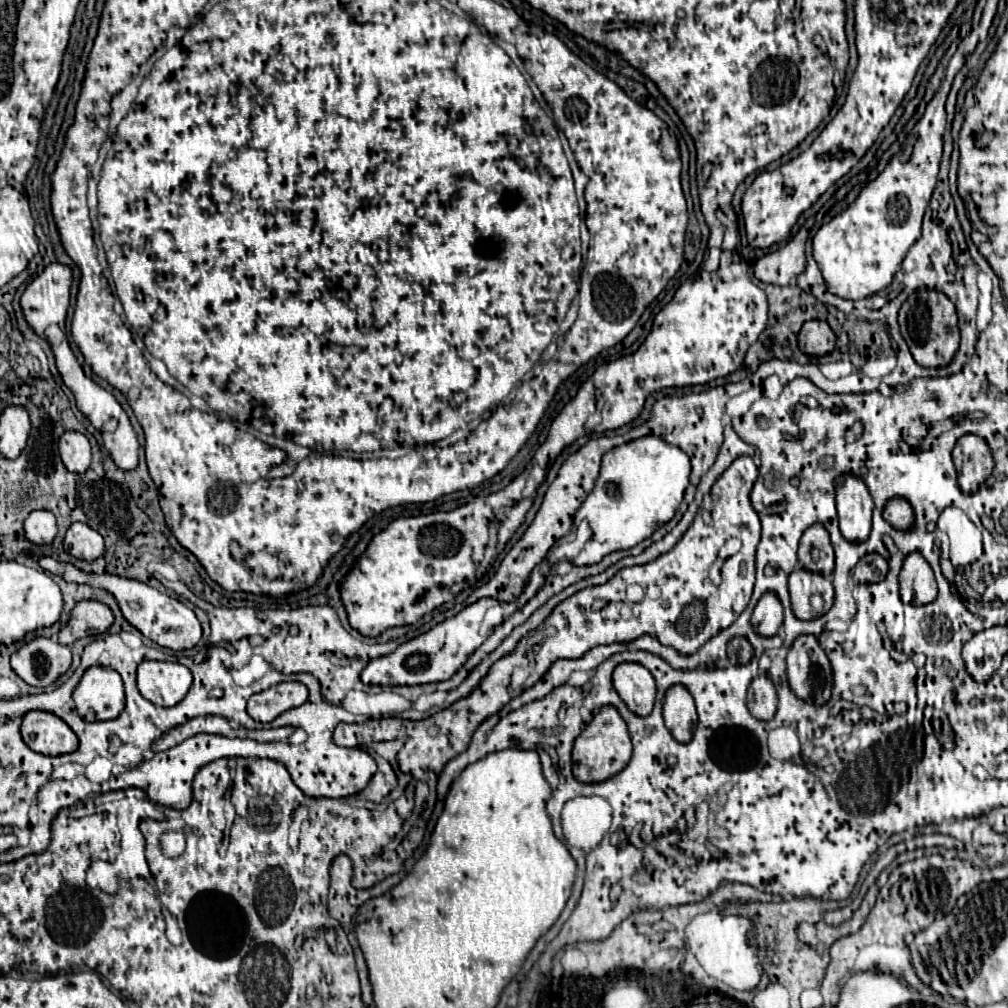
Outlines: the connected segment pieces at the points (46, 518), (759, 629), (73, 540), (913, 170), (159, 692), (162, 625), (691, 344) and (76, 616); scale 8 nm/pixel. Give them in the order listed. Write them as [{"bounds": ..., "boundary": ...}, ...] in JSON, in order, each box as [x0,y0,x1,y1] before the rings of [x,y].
[{"bounds":[24,510,58,546],"boundary":[[[34,510],[34,512],[30,512],[30,516],[24,522],[24,530],[26,530],[26,538],[32,544],[36,544],[36,546],[50,544],[58,532],[56,518],[48,510]]]},{"bounds":[750,592,782,638],"boundary":[[[768,592],[758,600],[758,604],[752,612],[750,624],[752,624],[754,632],[760,636],[770,638],[770,636],[778,634],[778,628],[782,626],[782,604],[776,594]]]},{"bounds":[64,522,104,562],"boundary":[[[74,522],[66,532],[64,550],[78,560],[92,562],[104,554],[104,538],[88,524]]]},{"bounds":[812,22,980,300],"boundary":[[[979,22],[978,26],[961,40],[957,51],[948,62],[940,92],[934,94],[932,102],[928,102],[922,120],[906,136],[902,150],[888,162],[886,170],[874,182],[862,188],[860,196],[846,212],[842,212],[816,232],[812,240],[812,254],[832,294],[848,300],[860,300],[884,290],[886,286],[890,286],[894,274],[900,270],[900,264],[908,254],[910,246],[920,238],[922,216],[936,188],[938,164],[943,153],[946,96],[966,56],[975,50],[980,41]]]},{"bounds":[138,660,192,706],"boundary":[[[146,660],[138,666],[138,690],[156,706],[176,706],[192,686],[192,672],[178,662]]]},{"bounds":[40,556,202,650],"boundary":[[[42,556],[40,558],[40,566],[52,574],[60,574],[64,580],[68,582],[78,582],[78,584],[90,584],[90,586],[96,586],[96,588],[104,588],[108,592],[112,592],[116,596],[116,602],[124,614],[124,618],[134,626],[138,628],[146,638],[150,638],[152,642],[156,642],[158,646],[162,648],[174,648],[174,650],[188,650],[188,648],[194,648],[202,636],[202,628],[200,628],[200,622],[196,618],[196,614],[184,606],[182,602],[178,602],[176,598],[168,596],[168,594],[162,594],[160,590],[148,586],[148,584],[142,584],[138,580],[130,580],[130,578],[120,578],[120,576],[114,576],[114,574],[86,574],[82,570],[78,570],[76,566],[72,564],[64,564],[64,562],[58,562],[50,556]]]},{"bounds":[534,252,768,468],"boundary":[[[724,252],[724,268],[720,268],[716,274],[704,274],[694,278],[692,282],[686,280],[674,298],[656,314],[652,332],[644,340],[644,344],[630,356],[618,358],[614,362],[602,364],[588,382],[582,384],[578,390],[576,398],[572,398],[564,410],[556,416],[552,422],[550,434],[546,442],[536,450],[534,462],[548,468],[550,462],[574,440],[586,434],[584,422],[586,418],[596,410],[598,398],[602,398],[602,422],[606,430],[616,430],[624,424],[630,424],[638,414],[642,412],[642,406],[646,398],[662,388],[682,388],[682,386],[696,386],[696,384],[706,384],[710,380],[716,380],[720,376],[732,374],[744,360],[746,350],[758,340],[760,332],[766,328],[768,322],[768,302],[764,290],[760,290],[756,284],[752,284],[750,274],[748,274],[748,264],[742,260],[738,252]]]},{"bounds":[60,600,114,646],"boundary":[[[82,600],[74,606],[68,624],[60,630],[60,644],[70,646],[82,636],[106,632],[114,622],[112,610],[96,600]]]}]

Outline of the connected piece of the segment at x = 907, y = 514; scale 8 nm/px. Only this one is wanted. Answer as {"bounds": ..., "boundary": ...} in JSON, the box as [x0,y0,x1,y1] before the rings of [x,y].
{"bounds":[884,498,914,530],"boundary":[[[892,498],[884,508],[884,520],[894,526],[896,530],[910,530],[914,526],[914,512],[912,506],[902,498]]]}

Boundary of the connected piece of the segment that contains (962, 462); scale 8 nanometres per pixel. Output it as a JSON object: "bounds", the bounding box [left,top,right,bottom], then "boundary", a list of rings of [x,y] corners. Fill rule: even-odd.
{"bounds":[952,434,994,494],"boundary":[[[972,434],[962,436],[956,442],[952,456],[958,470],[958,488],[964,494],[978,492],[978,488],[986,482],[994,468],[994,460],[986,440]]]}

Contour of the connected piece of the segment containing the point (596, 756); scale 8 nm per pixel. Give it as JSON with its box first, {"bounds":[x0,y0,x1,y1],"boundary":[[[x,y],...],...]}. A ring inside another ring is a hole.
{"bounds":[572,706,632,784],"boundary":[[[604,706],[598,710],[594,720],[576,738],[572,750],[572,772],[584,784],[598,784],[620,772],[632,756],[632,742],[628,736],[626,722],[620,718],[616,708]]]}

